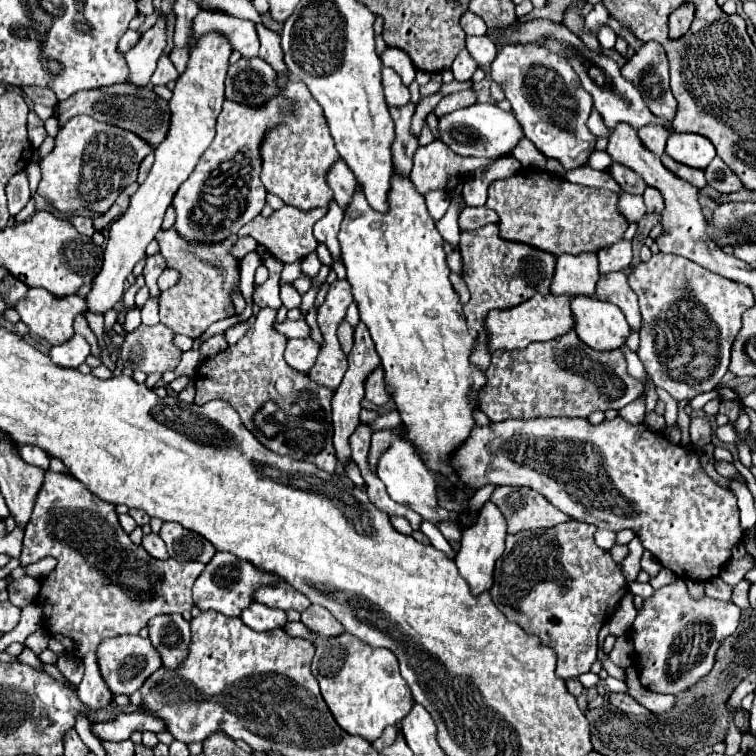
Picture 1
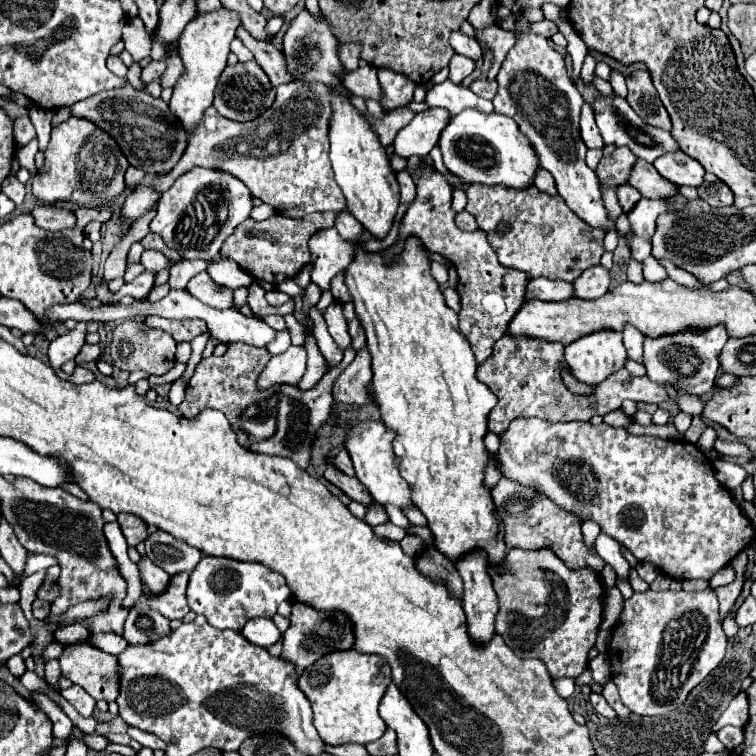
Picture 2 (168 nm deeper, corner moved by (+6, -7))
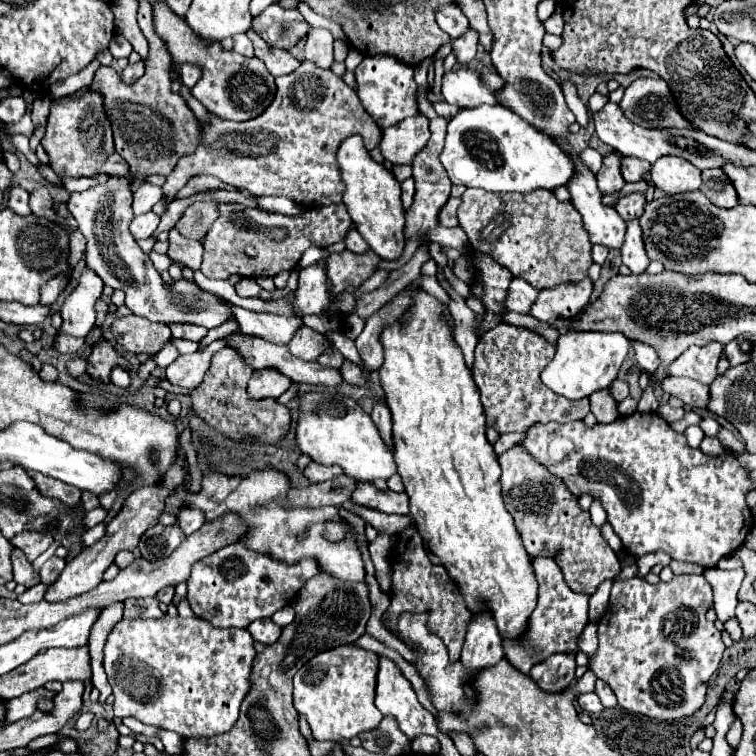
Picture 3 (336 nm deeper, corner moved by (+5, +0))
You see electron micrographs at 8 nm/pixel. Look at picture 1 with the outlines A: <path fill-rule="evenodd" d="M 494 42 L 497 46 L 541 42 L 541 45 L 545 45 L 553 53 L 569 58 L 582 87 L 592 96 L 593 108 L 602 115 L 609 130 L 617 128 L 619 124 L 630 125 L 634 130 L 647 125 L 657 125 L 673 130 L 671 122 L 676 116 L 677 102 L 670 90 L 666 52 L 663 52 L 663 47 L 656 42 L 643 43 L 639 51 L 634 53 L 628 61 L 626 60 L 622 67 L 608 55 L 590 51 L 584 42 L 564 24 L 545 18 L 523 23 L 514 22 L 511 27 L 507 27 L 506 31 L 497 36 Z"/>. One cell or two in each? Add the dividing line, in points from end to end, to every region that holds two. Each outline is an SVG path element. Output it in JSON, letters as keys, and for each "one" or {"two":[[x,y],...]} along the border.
{"A":{"two":[[620,67],[620,72],[634,85],[649,110],[670,122]]}}

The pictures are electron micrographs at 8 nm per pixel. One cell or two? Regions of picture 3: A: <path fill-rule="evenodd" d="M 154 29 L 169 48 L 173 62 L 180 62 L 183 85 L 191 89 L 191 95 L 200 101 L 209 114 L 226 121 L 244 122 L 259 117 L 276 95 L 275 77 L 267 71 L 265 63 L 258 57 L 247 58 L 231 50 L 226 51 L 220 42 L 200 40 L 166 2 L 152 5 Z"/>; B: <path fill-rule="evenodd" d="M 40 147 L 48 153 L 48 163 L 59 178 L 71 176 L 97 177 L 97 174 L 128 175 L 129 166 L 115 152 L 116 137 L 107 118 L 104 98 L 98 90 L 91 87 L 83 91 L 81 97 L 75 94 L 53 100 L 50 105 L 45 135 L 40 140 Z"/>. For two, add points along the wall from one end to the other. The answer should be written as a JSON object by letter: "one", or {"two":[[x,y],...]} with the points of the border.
{"A":{"two":[[181,63],[183,61],[195,62],[201,68],[201,76],[191,89]]},"B":{"two":[[114,152],[111,152],[104,159],[97,171],[91,176]]}}

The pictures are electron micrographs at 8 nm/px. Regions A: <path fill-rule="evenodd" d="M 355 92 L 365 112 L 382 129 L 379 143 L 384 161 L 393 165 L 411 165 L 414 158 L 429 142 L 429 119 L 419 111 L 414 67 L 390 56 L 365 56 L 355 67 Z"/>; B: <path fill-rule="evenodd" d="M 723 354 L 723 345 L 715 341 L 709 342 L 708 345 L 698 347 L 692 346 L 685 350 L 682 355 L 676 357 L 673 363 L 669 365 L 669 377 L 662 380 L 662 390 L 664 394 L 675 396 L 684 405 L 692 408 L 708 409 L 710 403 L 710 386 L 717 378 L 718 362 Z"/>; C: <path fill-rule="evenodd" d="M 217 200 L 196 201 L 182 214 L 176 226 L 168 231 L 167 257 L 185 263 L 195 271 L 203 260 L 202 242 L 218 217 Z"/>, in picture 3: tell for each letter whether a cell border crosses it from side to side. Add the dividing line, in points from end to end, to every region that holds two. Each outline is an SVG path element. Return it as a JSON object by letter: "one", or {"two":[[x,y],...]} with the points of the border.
{"A":{"two":[[420,112],[413,116],[402,118],[395,124],[382,129]]},"B":{"two":[[671,376],[692,378],[709,386]]},"C":{"two":[[176,226],[181,234],[201,242]]}}

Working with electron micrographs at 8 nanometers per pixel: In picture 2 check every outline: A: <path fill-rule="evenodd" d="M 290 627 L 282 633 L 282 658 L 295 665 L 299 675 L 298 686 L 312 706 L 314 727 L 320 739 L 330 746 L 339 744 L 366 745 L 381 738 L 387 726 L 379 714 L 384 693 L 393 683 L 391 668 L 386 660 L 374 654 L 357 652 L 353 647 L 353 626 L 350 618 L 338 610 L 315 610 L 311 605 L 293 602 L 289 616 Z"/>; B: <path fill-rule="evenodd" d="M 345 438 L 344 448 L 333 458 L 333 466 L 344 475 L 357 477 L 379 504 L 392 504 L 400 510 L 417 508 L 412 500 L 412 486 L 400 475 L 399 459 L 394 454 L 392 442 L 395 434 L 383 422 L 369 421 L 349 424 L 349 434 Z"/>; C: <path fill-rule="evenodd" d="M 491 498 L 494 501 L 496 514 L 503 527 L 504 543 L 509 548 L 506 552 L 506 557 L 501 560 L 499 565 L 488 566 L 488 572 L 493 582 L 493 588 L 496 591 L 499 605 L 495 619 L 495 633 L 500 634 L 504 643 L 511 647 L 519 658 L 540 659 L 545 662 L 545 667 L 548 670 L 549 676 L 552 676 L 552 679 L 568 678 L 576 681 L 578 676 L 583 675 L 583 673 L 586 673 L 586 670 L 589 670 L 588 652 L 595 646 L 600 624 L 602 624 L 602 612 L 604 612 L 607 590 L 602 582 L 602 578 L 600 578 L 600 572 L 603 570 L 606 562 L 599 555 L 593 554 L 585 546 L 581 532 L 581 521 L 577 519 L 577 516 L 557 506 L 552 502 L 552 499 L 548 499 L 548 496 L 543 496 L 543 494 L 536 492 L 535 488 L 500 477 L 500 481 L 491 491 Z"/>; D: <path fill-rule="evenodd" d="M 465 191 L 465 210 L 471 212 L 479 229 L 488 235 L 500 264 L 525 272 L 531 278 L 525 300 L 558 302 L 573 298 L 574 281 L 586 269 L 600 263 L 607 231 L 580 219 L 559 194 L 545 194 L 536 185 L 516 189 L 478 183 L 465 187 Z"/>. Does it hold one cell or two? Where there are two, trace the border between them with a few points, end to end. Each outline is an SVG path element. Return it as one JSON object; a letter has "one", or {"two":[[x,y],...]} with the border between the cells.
{"A":{"two":[[352,647],[348,649],[335,649],[321,655],[308,665],[301,672],[301,675]]},"B":{"two":[[344,448],[351,460],[355,476]]},"C":{"two":[[509,549],[534,549],[545,546],[568,566],[574,568],[589,565],[599,573]]},"D":{"two":[[531,279],[543,275],[546,278],[561,278],[573,281]]}}

